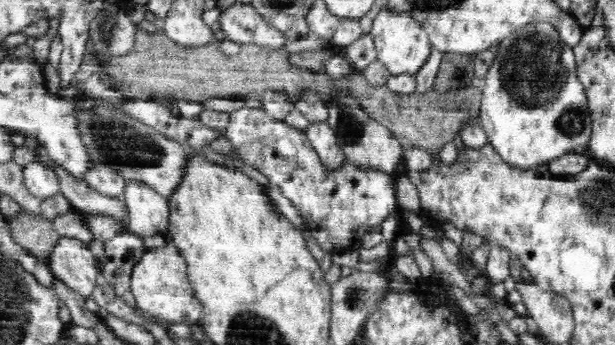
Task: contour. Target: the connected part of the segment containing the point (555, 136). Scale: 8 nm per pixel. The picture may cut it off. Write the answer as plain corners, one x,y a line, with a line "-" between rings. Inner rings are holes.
532,24
526,25
519,32
510,36
508,39
499,43
499,49
496,57
489,67
489,71
482,82
480,105
479,105
479,122
485,131
488,143
498,152
498,155
507,164
513,165
515,168
527,170
528,168
536,170
539,165
543,163
550,163
557,160
559,157
565,156
570,152
584,151
588,145
590,137
590,114
588,114
588,106
586,105
586,94
584,87
580,84
577,77
576,64
574,61
574,54
572,47
564,43
558,32
555,31
554,26
548,24

